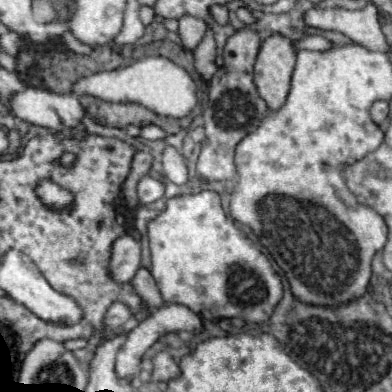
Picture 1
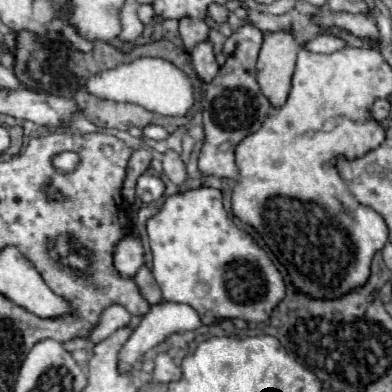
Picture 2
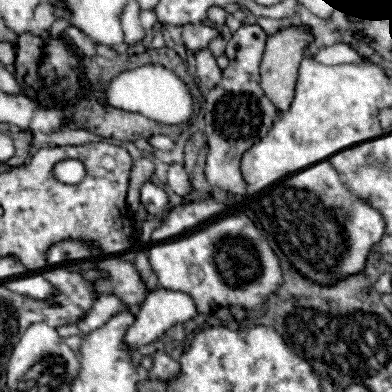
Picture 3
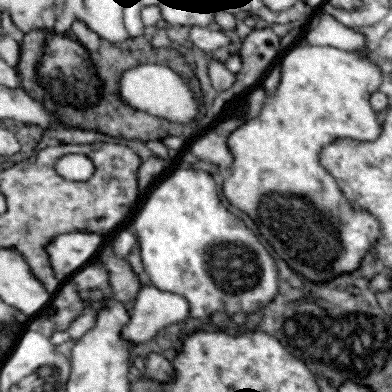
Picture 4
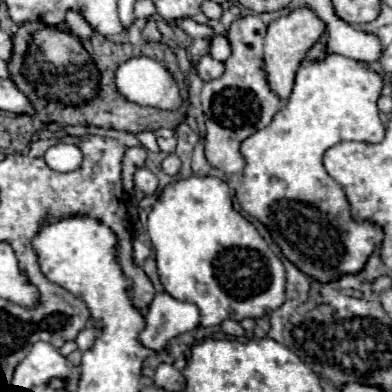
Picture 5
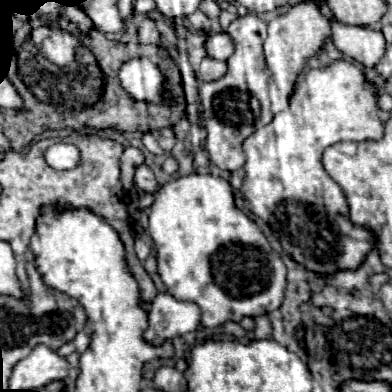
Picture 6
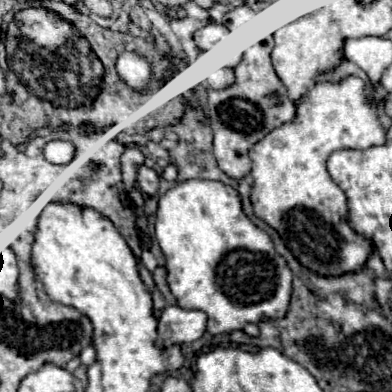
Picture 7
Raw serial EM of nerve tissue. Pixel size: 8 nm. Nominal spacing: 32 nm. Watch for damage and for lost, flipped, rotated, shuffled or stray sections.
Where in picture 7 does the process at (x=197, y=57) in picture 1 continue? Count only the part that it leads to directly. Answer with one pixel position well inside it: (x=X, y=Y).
(x=220, y=79)

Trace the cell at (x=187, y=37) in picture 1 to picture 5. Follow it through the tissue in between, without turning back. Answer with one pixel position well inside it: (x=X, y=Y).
(x=195, y=31)

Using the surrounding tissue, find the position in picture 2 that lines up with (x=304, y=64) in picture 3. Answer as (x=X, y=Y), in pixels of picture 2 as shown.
(x=301, y=56)

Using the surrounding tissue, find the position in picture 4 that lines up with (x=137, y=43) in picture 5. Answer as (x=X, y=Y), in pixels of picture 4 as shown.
(x=144, y=49)

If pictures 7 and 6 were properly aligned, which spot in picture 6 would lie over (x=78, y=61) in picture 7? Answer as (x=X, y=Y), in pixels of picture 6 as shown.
(x=86, y=73)

